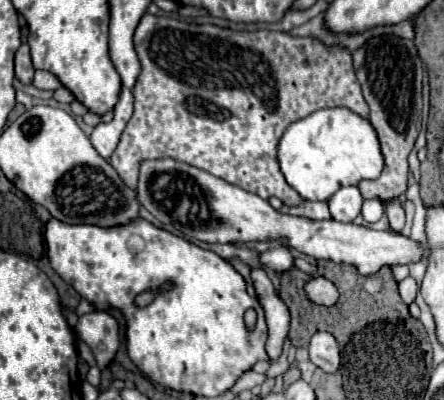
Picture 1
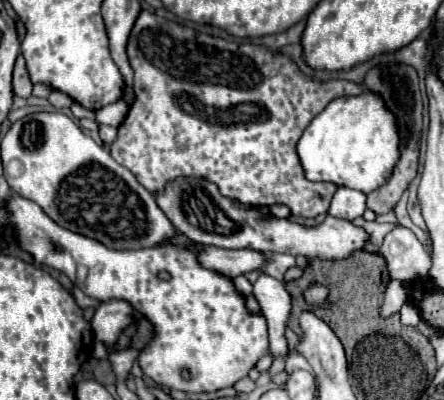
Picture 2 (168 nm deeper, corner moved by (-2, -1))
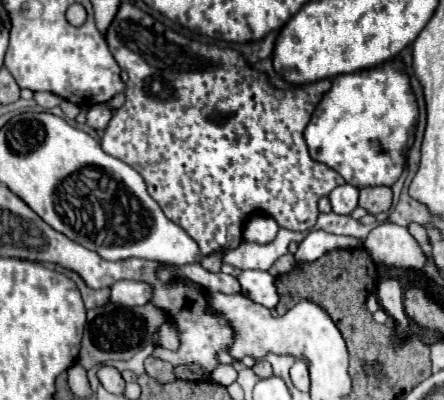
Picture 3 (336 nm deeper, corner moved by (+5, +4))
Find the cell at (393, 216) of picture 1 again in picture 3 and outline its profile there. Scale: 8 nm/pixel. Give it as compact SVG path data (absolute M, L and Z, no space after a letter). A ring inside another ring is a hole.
M392 222L378 224L364 240L364 248L370 252L374 262L386 266L422 270L426 264L426 256L408 228Z

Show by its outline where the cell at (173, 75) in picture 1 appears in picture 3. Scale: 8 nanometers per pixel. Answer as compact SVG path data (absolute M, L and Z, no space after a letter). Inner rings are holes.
M122 2L112 24L108 26L108 32L106 32L106 42L108 42L108 48L112 52L112 56L116 58L116 62L120 64L120 68L128 74L128 82L126 82L126 102L122 108L114 110L108 126L106 126L106 132L102 136L102 148L104 152L108 152L110 156L116 156L120 158L122 162L130 164L136 172L140 172L140 176L144 178L146 186L148 186L148 192L150 196L158 202L158 206L162 208L162 212L174 222L178 224L180 228L186 230L186 234L198 244L200 248L200 254L202 256L208 256L212 252L222 252L222 250L234 250L240 246L240 240L242 240L242 228L244 224L248 222L250 216L254 214L264 214L264 216L272 216L282 228L288 228L288 230L294 230L294 232L306 232L306 230L312 230L314 224L316 224L316 218L318 218L318 200L322 196L328 196L336 186L344 184L344 178L316 162L310 158L308 154L308 146L304 144L304 128L308 126L310 118L312 118L312 112L314 108L318 106L318 102L322 100L322 94L326 94L332 86L330 80L320 80L318 84L310 84L310 86L304 86L304 88L296 88L296 90L276 90L266 74L262 72L256 72L248 66L248 62L244 60L244 56L236 50L220 50L216 46L210 46L210 44L202 44L202 42L196 42L196 40L190 40L182 34L176 34L172 32L170 28L166 28L162 22L154 20L150 14L142 12L138 6L134 6L132 2ZM236 122L242 122L246 124L250 136L248 138L240 138L234 134L234 124Z

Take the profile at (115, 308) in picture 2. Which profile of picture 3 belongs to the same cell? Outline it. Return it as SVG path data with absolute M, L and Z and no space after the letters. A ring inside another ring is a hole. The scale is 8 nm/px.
M120 280L112 286L110 302L124 306L144 306L152 298L152 286L138 280Z

